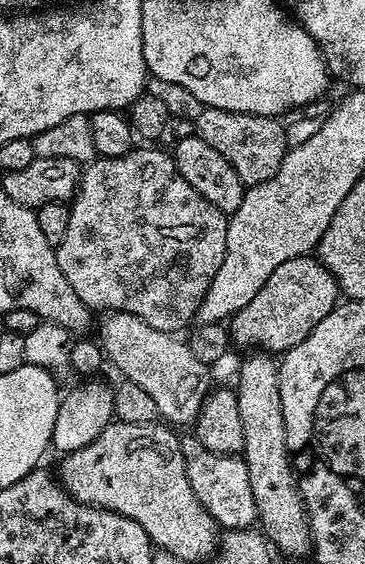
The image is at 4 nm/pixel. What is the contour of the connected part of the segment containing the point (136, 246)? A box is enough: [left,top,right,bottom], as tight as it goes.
[55,148,229,332]

